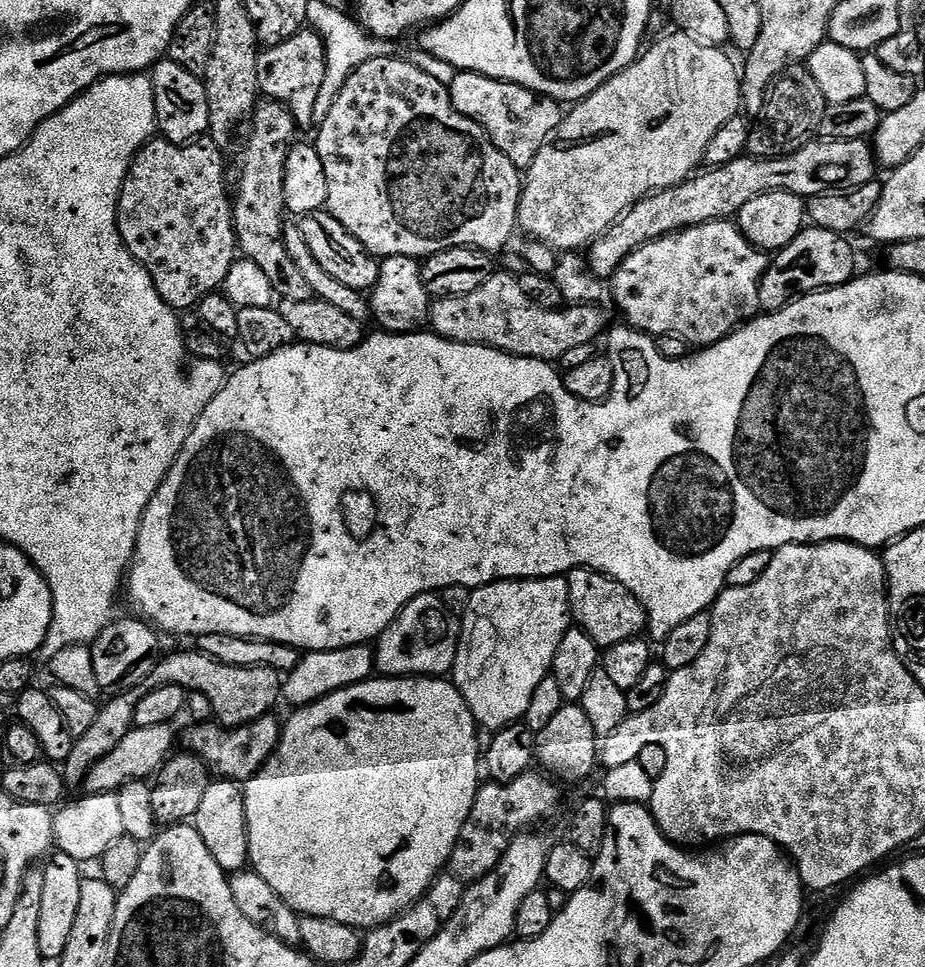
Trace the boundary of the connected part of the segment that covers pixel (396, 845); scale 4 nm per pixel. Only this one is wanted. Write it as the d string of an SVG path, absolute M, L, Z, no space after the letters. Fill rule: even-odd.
M405 676L403 678L369 678L363 680L360 684L355 684L349 688L338 690L334 694L330 694L326 698L316 700L313 704L307 704L305 708L295 709L291 713L293 716L283 721L280 741L276 747L276 752L267 762L257 776L251 776L243 785L244 805L246 806L246 822L248 823L248 859L251 867L266 882L270 882L270 886L276 892L277 896L298 914L306 916L317 916L318 918L330 918L342 922L346 926L357 930L371 930L378 928L382 924L388 924L391 920L401 916L407 908L413 908L419 900L428 894L428 888L436 880L437 876L443 872L444 867L448 864L448 860L452 856L452 851L456 849L458 838L462 834L462 826L466 822L466 818L470 814L470 810L474 806L474 798L476 791L479 790L482 783L482 740L476 737L478 733L478 725L476 719L472 716L472 711L466 706L466 702L462 698L462 694L457 690L455 684L448 678L433 678L431 676Z

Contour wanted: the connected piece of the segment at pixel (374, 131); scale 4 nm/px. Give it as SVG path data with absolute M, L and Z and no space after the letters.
M399 55L379 56L370 62L366 62L362 66L358 66L358 70L354 70L350 74L350 78L346 78L346 82L342 86L342 90L338 90L338 98L334 98L334 106L330 106L330 114L326 114L326 122L318 125L316 140L314 146L318 150L318 158L322 158L322 166L326 169L326 186L328 187L328 202L326 210L334 218L338 218L338 222L342 222L342 226L354 238L358 238L358 242L362 242L362 246L366 251L371 252L377 258L387 258L389 256L411 256L413 258L427 258L438 254L442 250L450 250L451 248L478 248L482 252L489 254L497 254L512 240L512 235L517 235L518 221L520 219L520 193L522 191L522 172L514 166L514 162L510 162L510 158L506 158L506 154L502 154L490 142L490 138L482 130L482 126L478 122L474 122L470 118L466 118L454 106L452 94L449 85L437 82L436 79L430 78L430 74L426 74L426 70L419 63L411 64L408 60L399 60Z

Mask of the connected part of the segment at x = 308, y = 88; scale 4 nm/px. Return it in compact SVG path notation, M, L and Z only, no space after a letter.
M305 26L292 38L286 38L273 48L264 48L258 55L258 86L260 96L285 104L294 118L297 129L313 127L314 102L318 102L318 94L322 90L322 82L326 79L326 50L322 38L311 27Z

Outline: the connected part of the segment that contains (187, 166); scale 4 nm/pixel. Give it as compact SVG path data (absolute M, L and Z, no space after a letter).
M153 138L140 149L140 153L132 160L132 168L129 170L126 179L124 179L124 185L116 203L116 229L122 238L122 242L130 250L132 259L138 261L146 270L146 274L150 274L158 294L173 310L181 310L180 308L195 309L199 305L201 298L217 291L223 285L230 266L238 256L236 232L232 228L230 188L229 185L228 188L224 185L224 156L220 152L223 152L221 145L211 138L193 140L190 144L172 144L163 138Z

